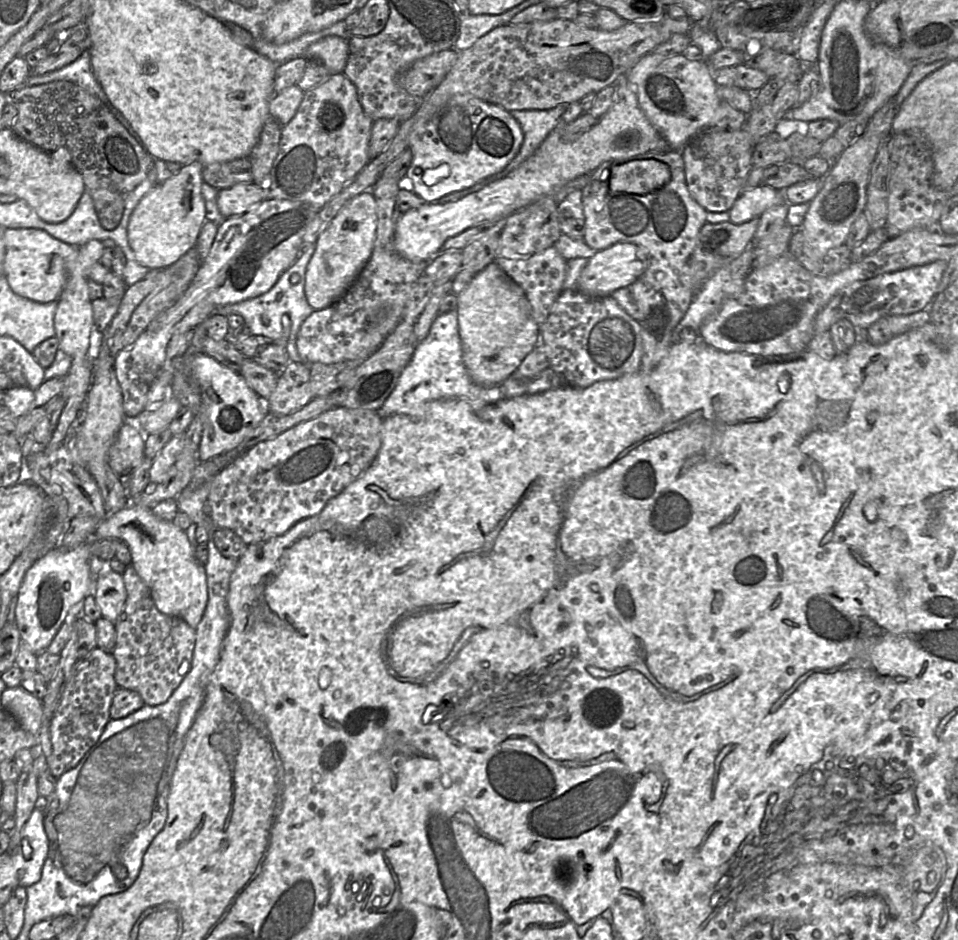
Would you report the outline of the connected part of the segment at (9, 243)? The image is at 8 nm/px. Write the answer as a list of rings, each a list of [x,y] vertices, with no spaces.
[[[7,228],[4,276],[18,295],[39,303],[57,301],[67,281],[67,263],[76,257],[79,246],[64,243],[37,228]]]

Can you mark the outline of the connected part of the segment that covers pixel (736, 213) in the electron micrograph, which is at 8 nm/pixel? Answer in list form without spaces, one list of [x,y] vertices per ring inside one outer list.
[[[768,185],[745,188],[728,211],[729,221],[743,224],[754,218],[760,218],[765,210],[784,202],[786,202],[784,192]]]

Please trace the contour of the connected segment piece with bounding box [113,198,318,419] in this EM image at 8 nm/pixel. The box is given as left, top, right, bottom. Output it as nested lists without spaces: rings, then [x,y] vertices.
[[[266,198],[249,211],[226,219],[218,227],[207,257],[182,296],[114,360],[113,370],[121,387],[127,419],[146,409],[147,392],[164,364],[173,335],[193,330],[220,307],[270,290],[300,255],[303,236],[317,212],[303,202]]]

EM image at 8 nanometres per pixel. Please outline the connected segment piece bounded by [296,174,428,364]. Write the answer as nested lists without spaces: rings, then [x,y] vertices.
[[[382,174],[371,189],[376,203],[377,228],[372,254],[355,282],[334,304],[313,311],[301,324],[297,334],[297,351],[303,363],[334,364],[348,360],[366,359],[383,344],[402,320],[402,314],[412,288],[428,263],[410,261],[400,255],[394,246],[396,223],[400,216],[397,208],[398,181]]]

